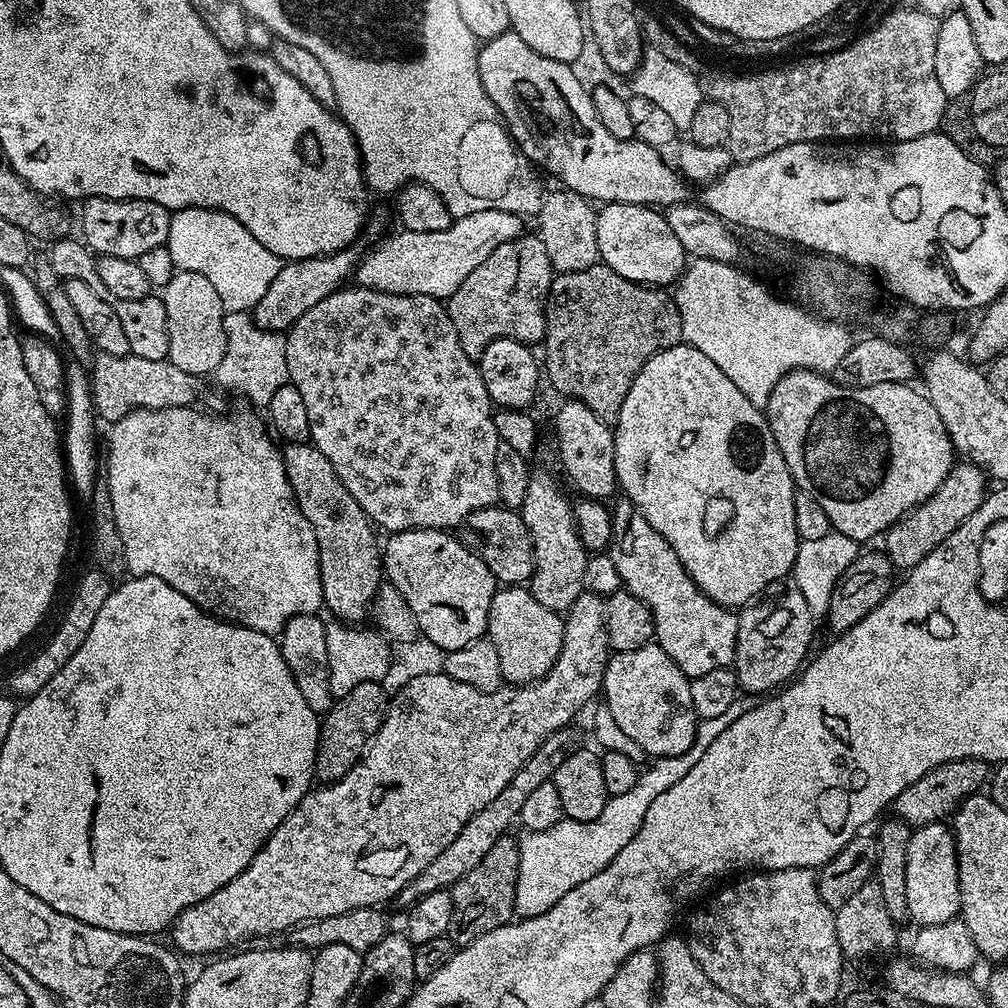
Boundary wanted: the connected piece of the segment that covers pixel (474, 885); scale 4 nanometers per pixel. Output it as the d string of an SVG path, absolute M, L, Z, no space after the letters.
M509 834L498 838L492 849L450 889L454 902L454 914L450 914L450 926L447 937L457 946L474 942L474 938L482 938L482 934L490 934L490 930L498 930L498 926L509 923L516 911L516 867L520 861L520 845L515 835Z

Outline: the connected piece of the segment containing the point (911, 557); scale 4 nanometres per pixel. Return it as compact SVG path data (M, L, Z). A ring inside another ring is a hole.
M971 462L953 463L942 486L938 486L938 490L934 490L934 494L930 494L926 502L907 512L893 528L884 533L882 551L890 558L893 569L907 570L918 566L918 562L922 562L922 558L926 558L926 554L930 554L934 546L950 538L950 534L954 534L954 530L958 530L958 526L962 526L962 522L966 522L966 518L970 518L970 514L974 514L978 506L982 506L989 491L990 480L984 469Z

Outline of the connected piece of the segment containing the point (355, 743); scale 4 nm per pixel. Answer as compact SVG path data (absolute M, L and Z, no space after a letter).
M362 682L362 686L354 686L350 694L339 697L331 710L323 713L314 773L317 781L331 782L342 778L360 761L370 737L380 729L388 712L390 696L384 693L384 687L383 683Z

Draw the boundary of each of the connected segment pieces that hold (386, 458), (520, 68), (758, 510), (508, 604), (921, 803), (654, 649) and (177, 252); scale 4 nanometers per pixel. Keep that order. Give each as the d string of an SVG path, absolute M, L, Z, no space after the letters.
M341 287L340 291L322 298L318 306L310 306L310 310L306 310L306 314L302 314L302 318L298 318L285 335L286 370L289 381L298 386L306 405L306 415L310 417L310 443L326 454L330 466L334 466L334 474L342 478L342 486L354 494L354 502L362 506L377 529L385 528L388 534L405 532L411 528L455 529L464 523L471 512L491 508L500 498L495 462L502 441L494 426L494 405L488 396L477 361L468 356L466 350L462 350L462 342L458 342L458 330L454 330L454 322L450 322L447 307L433 296L403 296L377 288L348 287Z
M509 30L480 48L478 70L482 86L488 97L496 103L496 111L500 113L508 135L515 140L519 152L537 169L545 168L550 175L557 176L567 191L576 192L589 202L600 200L604 204L667 206L682 204L689 199L689 185L673 165L671 168L660 157L663 156L661 149L635 138L614 138L614 134L610 134L610 130L598 122L598 110L594 110L591 91L587 87L584 89L573 65L546 58L546 54L538 54L538 50L530 50L530 46L526 46L516 32Z
M681 342L654 354L654 358L638 370L638 378L634 378L634 386L630 386L630 394L626 394L626 402L622 402L622 410L614 424L614 470L619 491L629 496L625 497L633 509L641 512L646 522L650 522L650 526L670 542L674 554L678 554L678 562L682 562L692 581L724 608L743 609L757 599L755 596L763 588L770 587L775 580L784 575L787 577L793 571L801 539L798 526L794 524L794 498L798 489L792 480L790 466L786 466L786 458L782 458L782 450L778 450L778 442L774 442L767 415L756 408L754 402L750 402L750 398L746 398L746 394L742 394L742 390L738 390L738 386L734 386L734 382L730 382L730 378L726 378L710 358L706 358L706 354L702 354L702 350Z
M504 586L490 602L487 639L498 650L502 674L509 685L533 684L554 666L564 641L564 620L561 613L550 610L534 598L524 586Z
M962 758L961 760L951 760L918 778L914 786L906 786L902 794L892 801L890 808L895 819L905 820L909 826L919 826L922 824L938 824L945 818L951 817L956 809L960 807L966 797L977 795L980 788L989 783L990 764L989 761L978 758Z
M653 642L638 650L612 652L604 671L603 703L610 706L618 730L634 738L652 758L689 752L696 743L698 717L691 701L691 679L678 670L674 658Z
M182 208L172 212L170 234L166 247L177 269L202 274L218 290L225 313L251 313L262 302L266 289L282 263L242 222L215 208Z

